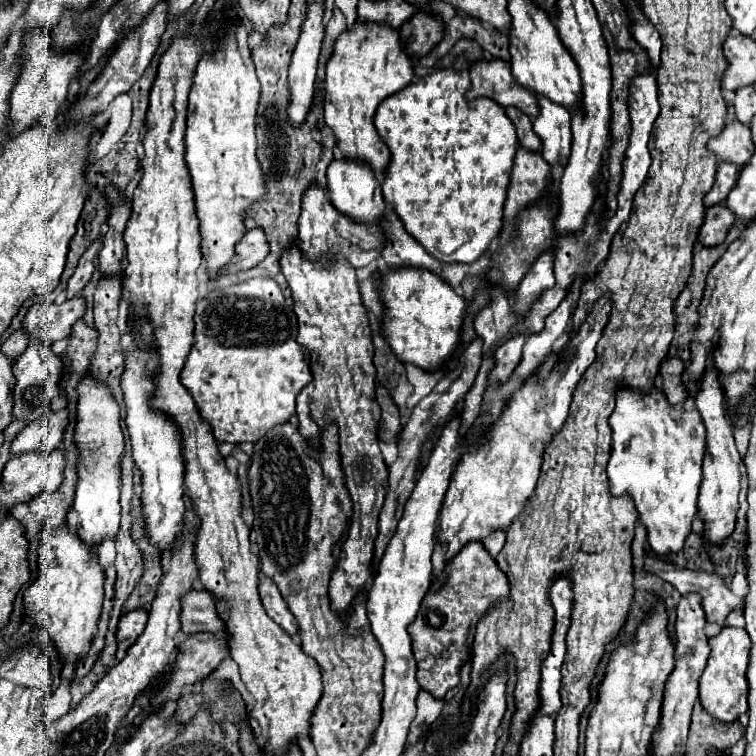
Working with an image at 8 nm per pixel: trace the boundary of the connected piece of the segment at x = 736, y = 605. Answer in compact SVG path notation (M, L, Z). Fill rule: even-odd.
M645 555L645 559L643 559L643 569L645 569L647 573L657 575L657 577L661 577L663 581L675 585L675 587L679 589L679 593L683 593L683 595L689 593L689 591L697 591L697 593L703 597L703 603L701 603L701 605L703 605L703 609L705 609L705 615L707 615L707 621L709 621L709 623L717 623L719 627L723 627L723 625L725 625L725 619L727 619L727 615L729 615L731 611L735 611L735 609L743 609L745 599L733 595L733 593L729 591L729 587L725 585L723 577L719 577L719 575L715 575L715 573L691 571L691 569L679 567L679 565L671 563L671 561L653 559L653 557L647 557L647 555Z

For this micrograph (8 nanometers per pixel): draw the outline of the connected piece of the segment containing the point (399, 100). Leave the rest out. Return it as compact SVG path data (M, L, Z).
M439 69L427 77L421 77L417 79L415 83L407 85L405 89L401 89L399 93L387 97L379 107L377 107L377 113L375 113L375 127L377 127L377 133L379 137L387 143L389 151L391 151L391 161L385 169L385 177L383 177L383 195L385 195L385 201L393 207L393 211L399 215L399 219L403 221L405 225L405 231L415 239L419 241L425 251L429 255L435 255L435 259L439 259L441 263L473 263L477 261L483 251L491 249L493 245L493 239L497 239L499 231L501 231L501 219L503 219L503 203L505 203L505 197L507 197L507 183L509 183L509 175L511 175L511 167L513 167L513 159L515 159L515 153L517 153L517 133L515 133L515 127L513 123L507 119L505 111L493 101L493 99L473 99L473 101L467 101L465 93L469 91L469 77L467 75L461 75L453 69Z

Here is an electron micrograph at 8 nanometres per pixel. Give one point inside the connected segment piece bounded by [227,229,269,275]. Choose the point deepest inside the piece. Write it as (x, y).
(252, 249)

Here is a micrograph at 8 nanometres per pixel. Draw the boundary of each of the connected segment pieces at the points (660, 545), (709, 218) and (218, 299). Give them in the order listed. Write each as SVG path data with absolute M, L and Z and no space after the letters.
M619 387L615 395L615 411L609 421L613 429L613 449L607 465L611 493L617 497L629 493L641 515L641 523L647 527L647 539L651 549L661 557L673 555L681 551L685 537L691 531L691 519L697 511L701 463L705 453L705 425L695 407L685 409L667 403L667 397L657 387L653 387L649 393L641 393L631 387Z
M719 203L719 205L707 207L705 223L703 223L701 231L699 231L699 241L705 247L721 245L725 241L725 235L731 229L733 223L735 223L735 215L731 215L731 211L729 211L727 205Z
M249 279L207 293L197 301L193 333L195 347L183 365L181 383L195 399L201 417L211 425L219 443L255 443L271 427L291 419L295 413L295 399L313 375L307 349L297 343L297 317L285 303L283 293L273 279Z

